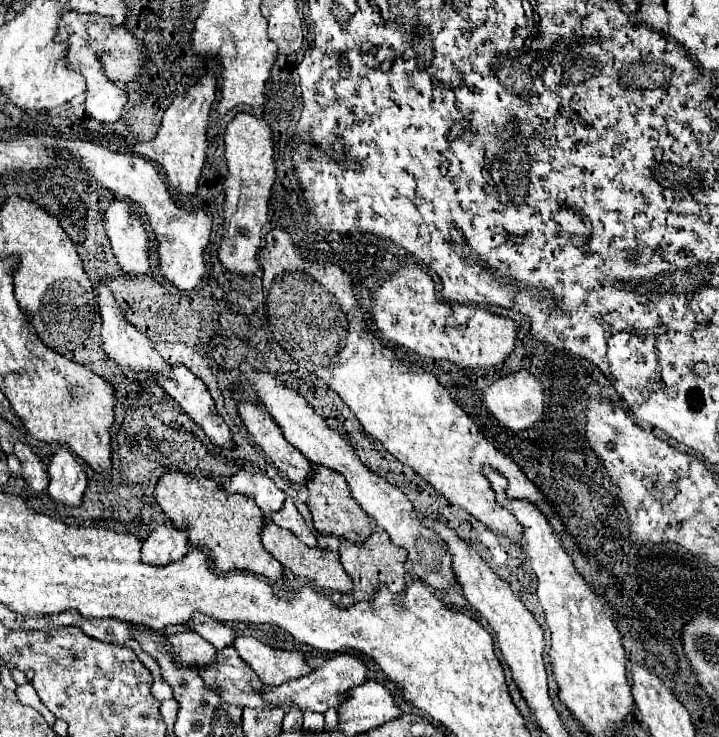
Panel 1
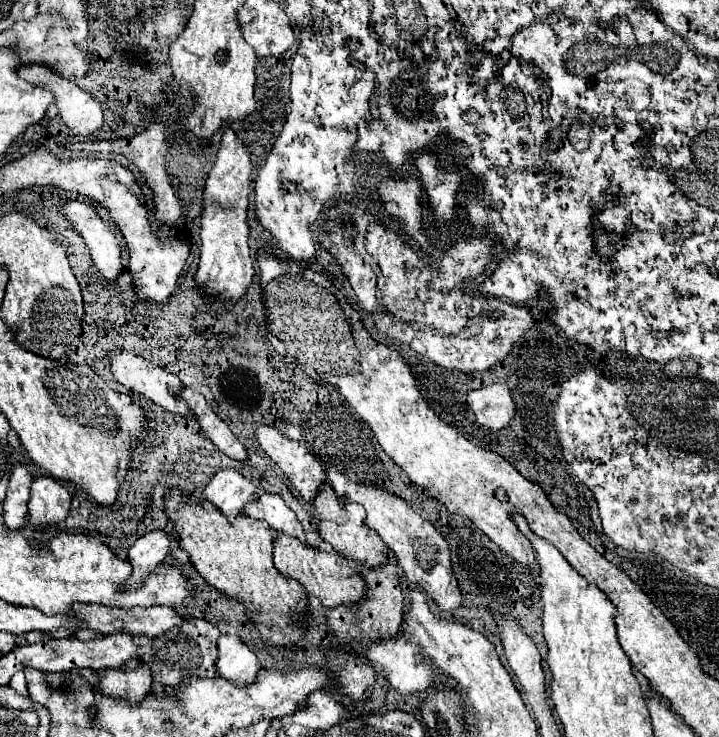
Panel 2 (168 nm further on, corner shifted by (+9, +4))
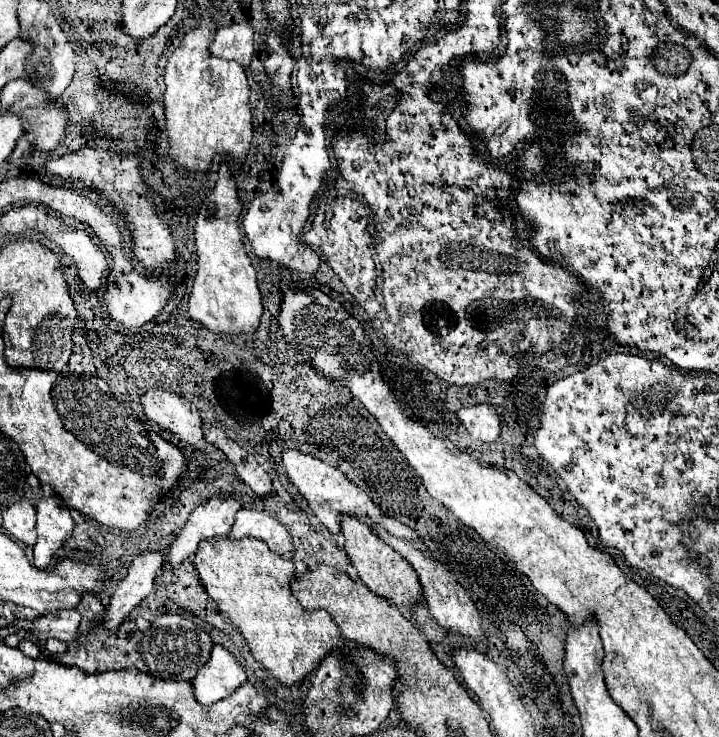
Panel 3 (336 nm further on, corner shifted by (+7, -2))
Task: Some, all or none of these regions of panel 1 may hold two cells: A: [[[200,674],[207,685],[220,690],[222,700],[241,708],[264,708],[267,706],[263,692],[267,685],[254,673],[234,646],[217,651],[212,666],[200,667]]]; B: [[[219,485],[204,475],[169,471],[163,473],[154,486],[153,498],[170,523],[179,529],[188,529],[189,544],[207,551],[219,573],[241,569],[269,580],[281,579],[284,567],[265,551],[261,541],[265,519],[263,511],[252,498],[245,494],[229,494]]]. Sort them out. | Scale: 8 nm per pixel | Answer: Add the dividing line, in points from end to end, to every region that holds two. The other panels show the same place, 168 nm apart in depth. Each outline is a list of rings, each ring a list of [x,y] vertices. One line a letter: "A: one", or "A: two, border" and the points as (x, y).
A: one
B: one

